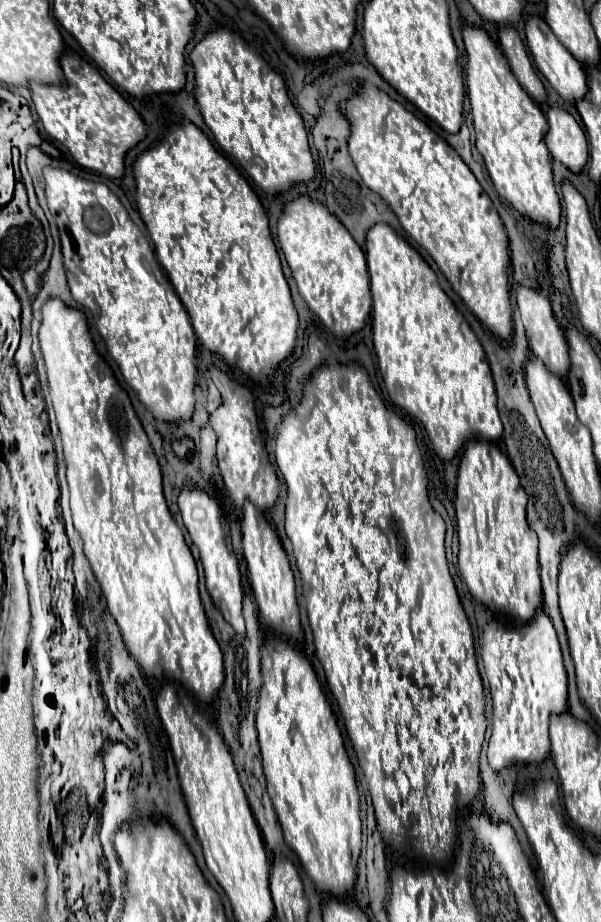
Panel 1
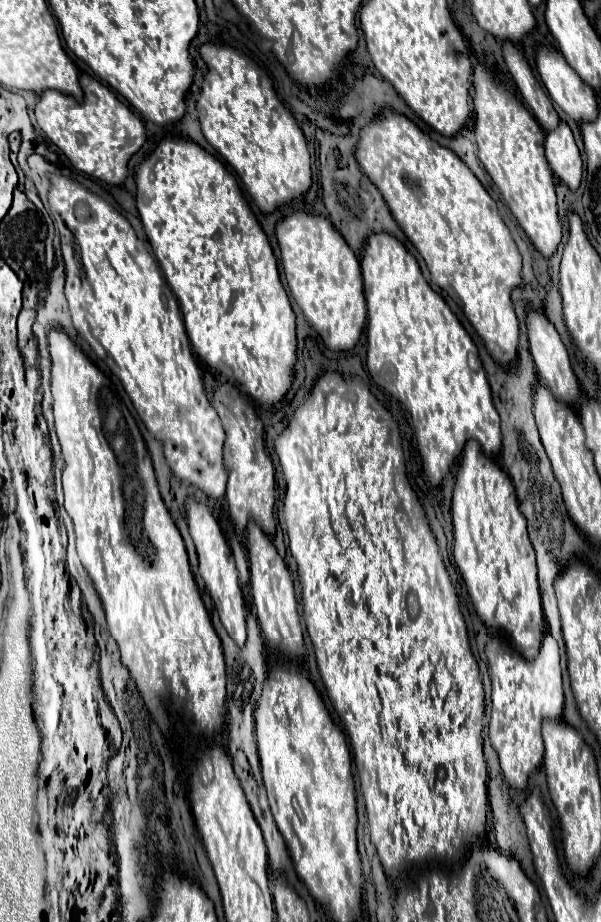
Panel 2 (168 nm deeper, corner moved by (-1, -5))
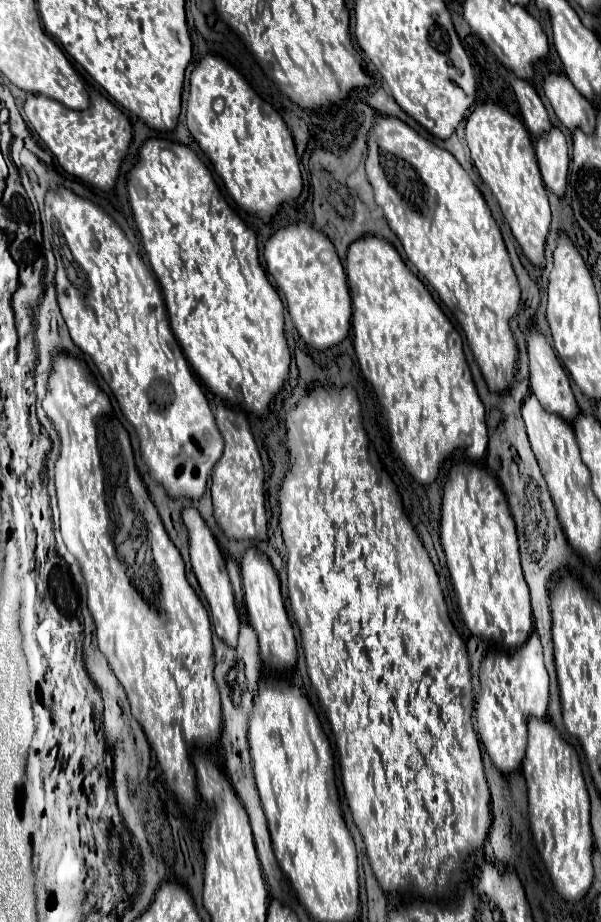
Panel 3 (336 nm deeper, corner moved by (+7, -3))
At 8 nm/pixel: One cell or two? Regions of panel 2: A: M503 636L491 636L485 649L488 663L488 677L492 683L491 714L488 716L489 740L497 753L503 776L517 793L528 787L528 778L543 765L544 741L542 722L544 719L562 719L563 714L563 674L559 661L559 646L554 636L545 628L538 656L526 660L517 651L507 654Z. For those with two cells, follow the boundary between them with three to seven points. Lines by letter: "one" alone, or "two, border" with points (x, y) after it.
A: one

